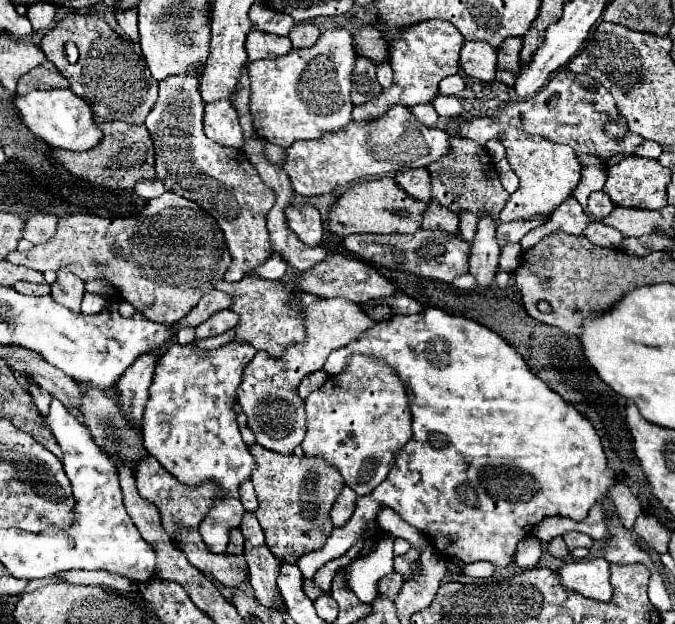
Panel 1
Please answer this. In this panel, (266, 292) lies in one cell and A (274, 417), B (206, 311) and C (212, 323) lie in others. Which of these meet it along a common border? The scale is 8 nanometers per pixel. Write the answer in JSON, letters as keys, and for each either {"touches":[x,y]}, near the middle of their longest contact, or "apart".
{"A":{"touches":[293,342]},"B":{"touches":[226,294]},"C":{"touches":[237,316]}}

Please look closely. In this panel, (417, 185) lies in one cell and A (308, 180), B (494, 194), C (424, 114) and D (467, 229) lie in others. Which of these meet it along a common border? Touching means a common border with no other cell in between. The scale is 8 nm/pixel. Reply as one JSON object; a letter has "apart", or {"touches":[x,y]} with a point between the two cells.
{"A":{"touches":[410,168]},"B":{"touches":[431,182]},"C":"apart","D":"apart"}

